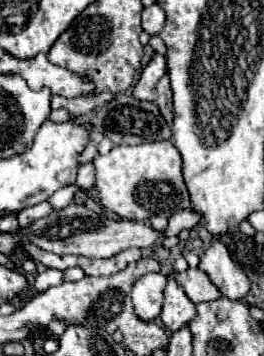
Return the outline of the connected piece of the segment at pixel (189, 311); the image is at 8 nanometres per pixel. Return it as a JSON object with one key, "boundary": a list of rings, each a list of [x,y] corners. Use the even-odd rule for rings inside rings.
{"boundary":[[[176,272],[168,274],[168,284],[164,288],[164,304],[160,320],[168,330],[178,330],[180,326],[186,326],[196,316],[194,302],[186,296],[184,288],[176,282]]]}

